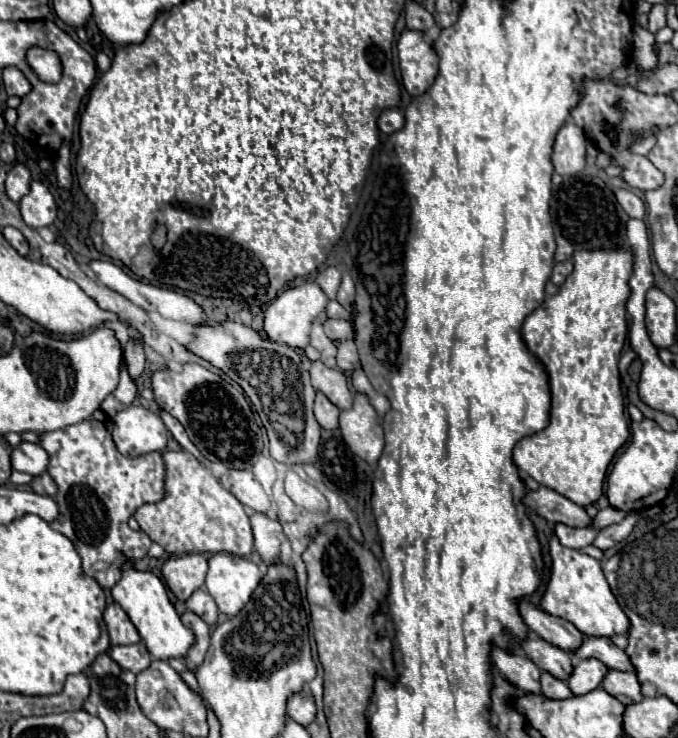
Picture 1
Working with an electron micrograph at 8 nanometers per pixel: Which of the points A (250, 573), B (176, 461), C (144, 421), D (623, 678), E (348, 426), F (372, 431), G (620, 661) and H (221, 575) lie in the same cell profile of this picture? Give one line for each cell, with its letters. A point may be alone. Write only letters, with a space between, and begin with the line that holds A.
A H
B
C
D
E F
G

